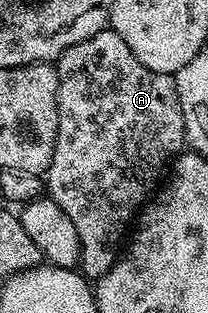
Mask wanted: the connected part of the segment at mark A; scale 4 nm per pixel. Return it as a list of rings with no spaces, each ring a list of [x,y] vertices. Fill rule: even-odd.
[[[109,27],[65,49],[57,58],[56,68],[58,134],[44,181],[49,196],[66,212],[68,219],[76,223],[82,244],[82,276],[97,279],[114,266],[119,252],[118,240],[126,224],[137,218],[148,198],[159,188],[164,170],[183,152],[186,141],[184,115],[180,111],[173,76],[144,67],[144,63],[132,55],[128,43],[124,43],[124,39]]]

